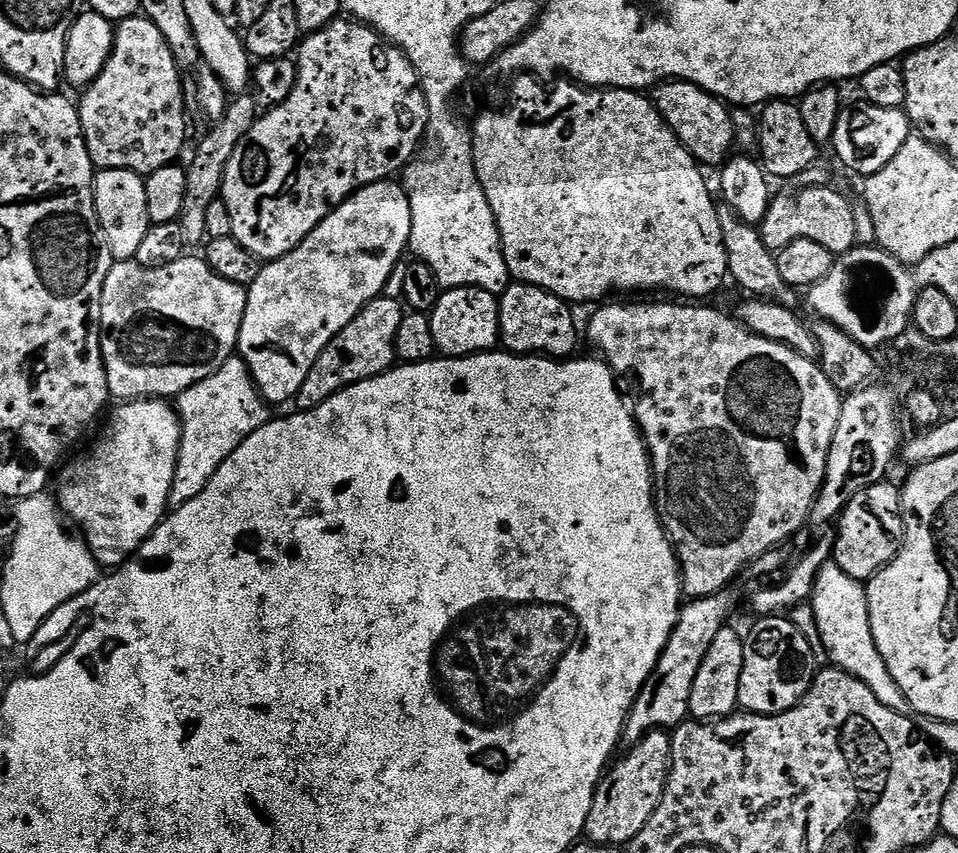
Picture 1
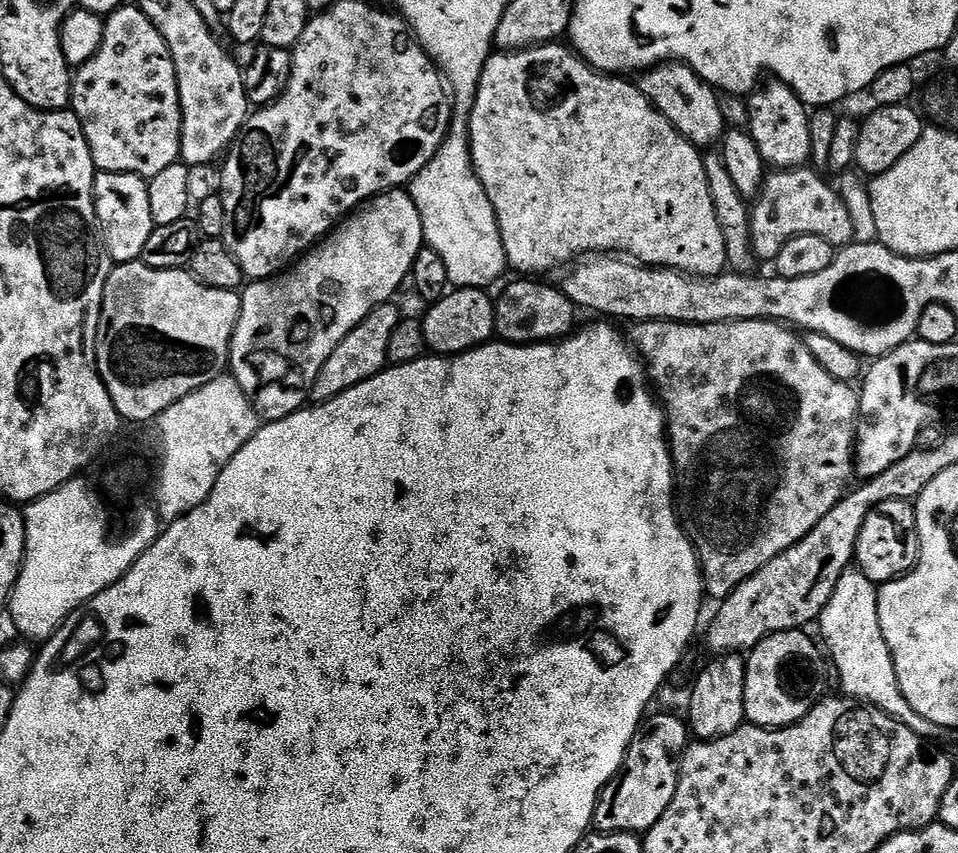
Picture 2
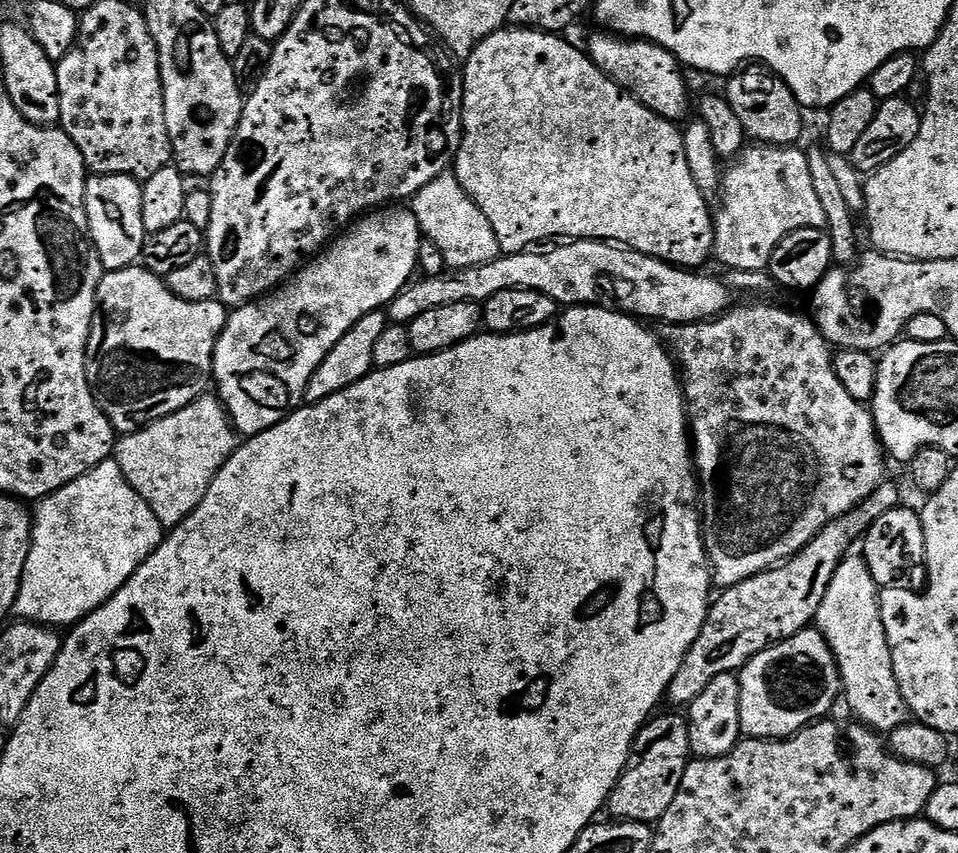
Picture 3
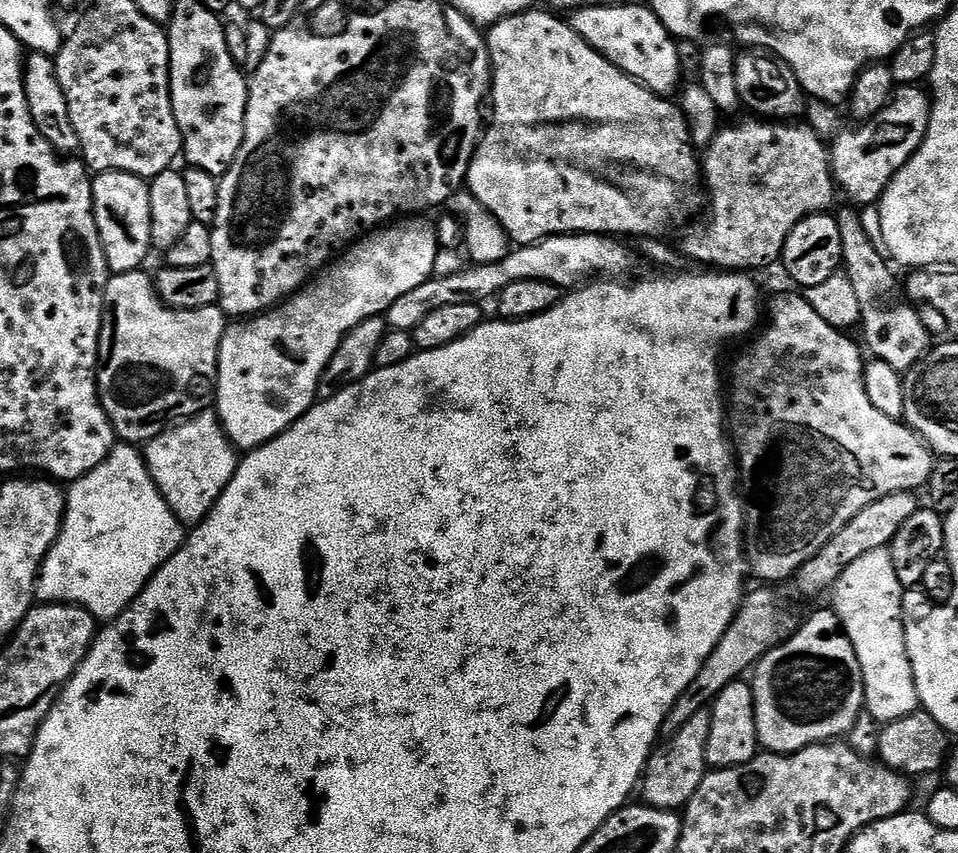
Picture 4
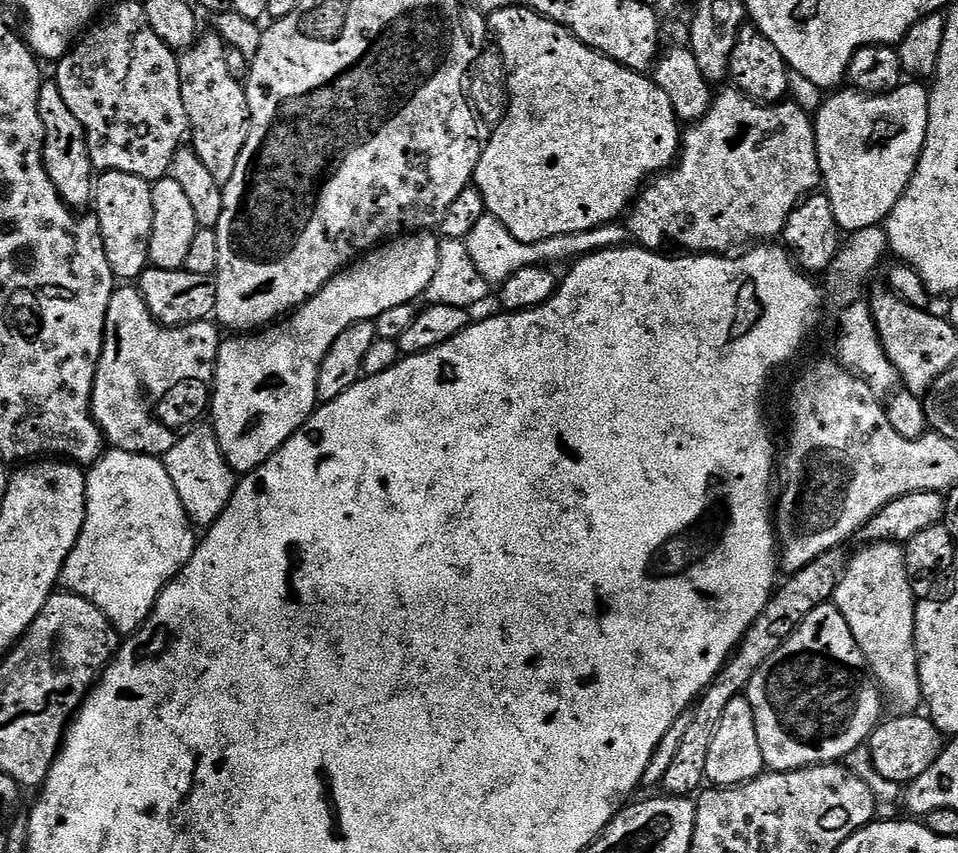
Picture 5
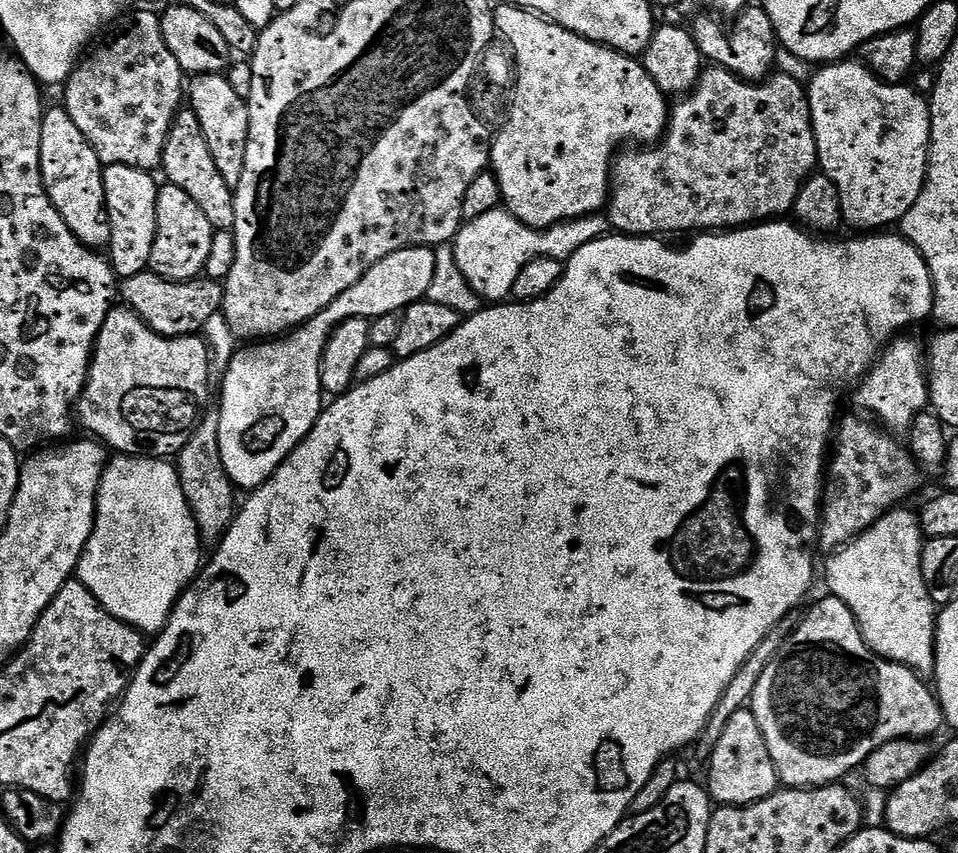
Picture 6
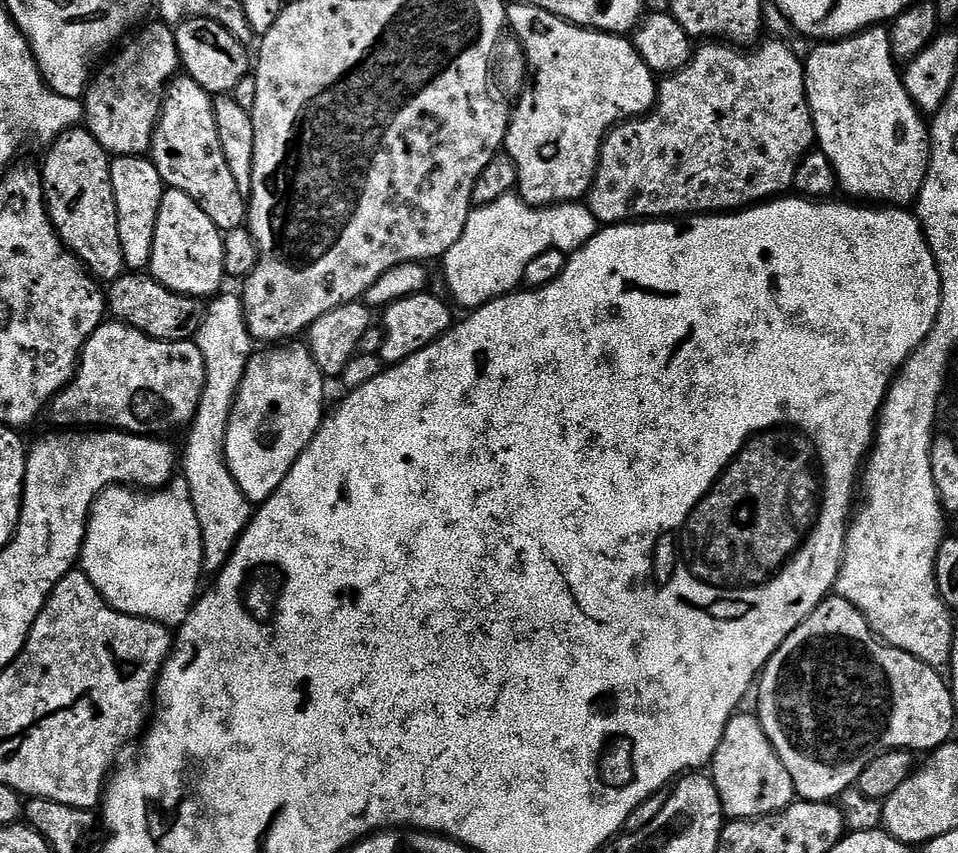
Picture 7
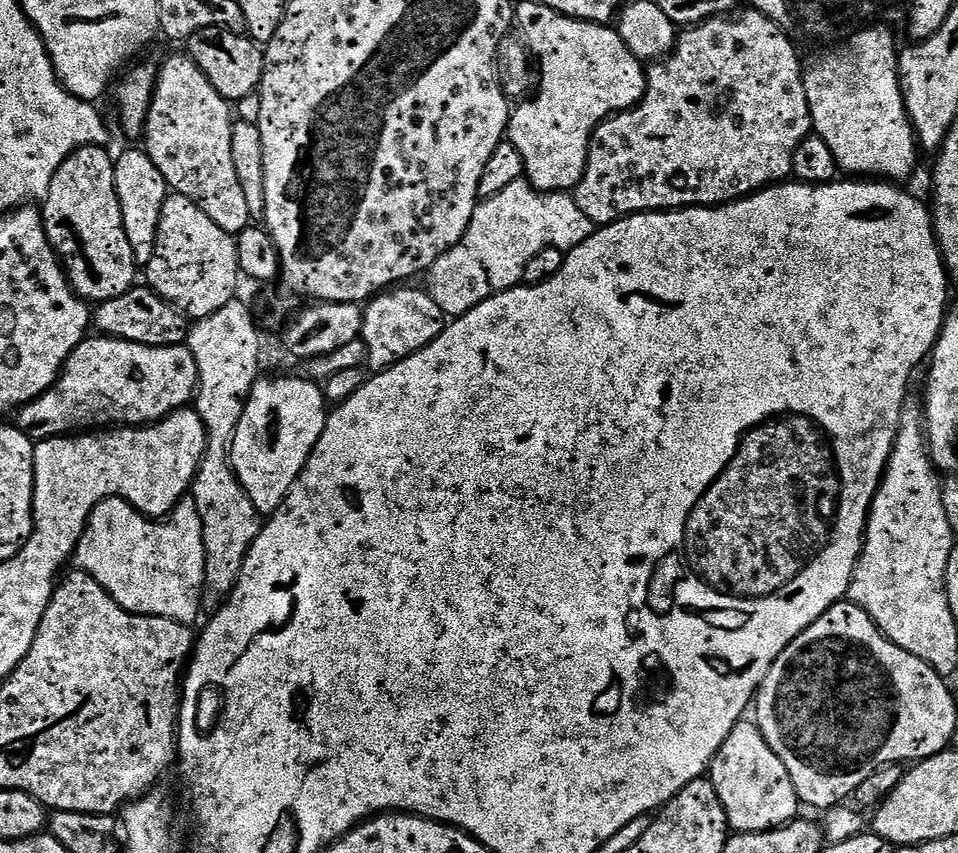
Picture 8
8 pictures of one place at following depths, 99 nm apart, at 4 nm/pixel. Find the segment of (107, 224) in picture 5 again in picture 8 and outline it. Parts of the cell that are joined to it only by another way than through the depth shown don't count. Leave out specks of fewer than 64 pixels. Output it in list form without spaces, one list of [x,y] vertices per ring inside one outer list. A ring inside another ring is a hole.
[[[124,152],[114,160],[116,166],[116,193],[122,210],[126,238],[130,242],[132,259],[137,265],[147,266],[156,249],[156,235],[164,199],[170,194],[168,184],[154,166],[147,152]]]

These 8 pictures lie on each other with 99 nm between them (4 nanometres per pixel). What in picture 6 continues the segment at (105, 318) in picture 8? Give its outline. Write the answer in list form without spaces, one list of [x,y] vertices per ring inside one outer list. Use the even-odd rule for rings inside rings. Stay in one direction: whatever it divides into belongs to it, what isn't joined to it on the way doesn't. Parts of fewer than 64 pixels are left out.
[[[145,270],[123,277],[118,284],[123,307],[133,312],[142,323],[160,336],[194,336],[203,333],[210,318],[221,315],[224,306],[224,285],[209,278],[167,280],[158,273]]]

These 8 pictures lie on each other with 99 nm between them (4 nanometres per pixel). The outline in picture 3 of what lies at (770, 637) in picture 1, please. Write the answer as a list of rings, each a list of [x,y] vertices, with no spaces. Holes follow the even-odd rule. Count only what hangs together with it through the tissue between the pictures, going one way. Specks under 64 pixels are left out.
[[[809,626],[789,640],[760,652],[739,673],[742,689],[743,735],[758,740],[782,740],[785,736],[823,720],[842,696],[840,666],[823,632]]]

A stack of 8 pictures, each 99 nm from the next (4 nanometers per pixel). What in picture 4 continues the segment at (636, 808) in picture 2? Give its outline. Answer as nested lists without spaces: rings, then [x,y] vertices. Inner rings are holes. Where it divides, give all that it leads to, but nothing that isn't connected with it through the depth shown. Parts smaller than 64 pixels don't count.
[[[701,710],[667,741],[668,745],[657,747],[648,758],[648,766],[642,777],[645,805],[665,810],[680,810],[688,805],[690,798],[698,790],[702,778],[709,771],[710,765],[706,754],[706,742],[710,734],[711,711]]]

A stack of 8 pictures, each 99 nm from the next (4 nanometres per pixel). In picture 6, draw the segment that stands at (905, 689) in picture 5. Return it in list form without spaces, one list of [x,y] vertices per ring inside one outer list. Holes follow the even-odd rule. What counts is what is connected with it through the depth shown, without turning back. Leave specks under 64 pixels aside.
[[[904,506],[892,508],[882,519],[871,524],[870,527],[860,536],[857,536],[855,540],[851,540],[849,544],[843,545],[839,550],[833,551],[831,555],[829,555],[832,557],[828,560],[827,591],[831,593],[831,595],[837,596],[842,602],[846,602],[846,606],[850,606],[850,610],[854,614],[854,618],[860,627],[860,633],[864,636],[864,641],[880,659],[893,660],[902,666],[906,666],[910,670],[914,670],[919,676],[928,678],[936,671],[936,617],[938,615],[938,608],[937,605],[932,603],[932,599],[928,593],[929,586],[922,574],[922,558],[920,555],[924,549],[925,541],[922,539],[920,521],[915,511],[911,512],[910,509],[902,507]]]

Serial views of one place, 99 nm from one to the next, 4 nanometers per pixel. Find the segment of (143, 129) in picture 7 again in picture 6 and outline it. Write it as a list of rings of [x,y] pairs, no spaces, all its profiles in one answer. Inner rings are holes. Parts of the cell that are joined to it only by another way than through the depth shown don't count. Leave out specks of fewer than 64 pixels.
[[[138,13],[113,40],[99,44],[77,63],[63,85],[62,107],[68,111],[70,118],[74,118],[74,126],[82,130],[86,142],[94,154],[98,154],[101,164],[121,164],[155,173],[164,163],[164,143],[186,96],[186,73],[178,66],[178,58],[170,54],[170,46],[166,46],[162,38],[162,26],[157,13]]]

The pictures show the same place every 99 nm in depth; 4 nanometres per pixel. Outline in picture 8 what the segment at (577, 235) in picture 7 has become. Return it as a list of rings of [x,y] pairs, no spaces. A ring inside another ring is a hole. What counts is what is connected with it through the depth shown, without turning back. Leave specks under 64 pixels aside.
[[[527,179],[515,180],[510,182],[510,186],[506,186],[506,190],[481,199],[477,203],[466,234],[449,252],[442,253],[428,268],[426,291],[434,298],[434,302],[438,302],[445,317],[461,316],[499,292],[509,292],[510,289],[517,287],[523,281],[526,262],[530,262],[530,258],[534,258],[538,250],[547,248],[571,250],[586,242],[586,238],[590,238],[593,231],[593,222],[578,210],[575,195],[566,192],[540,192],[532,187]]]

